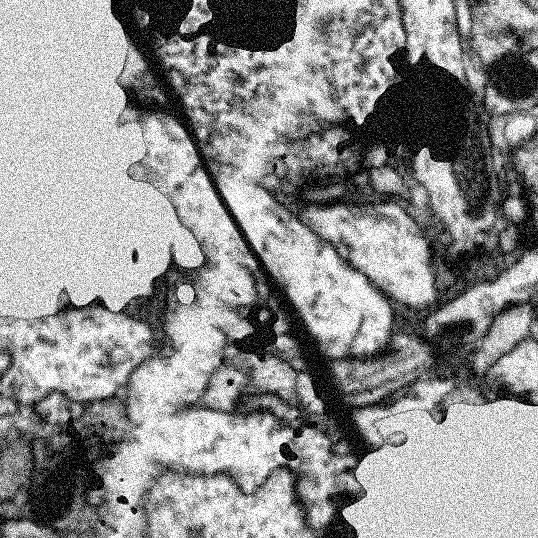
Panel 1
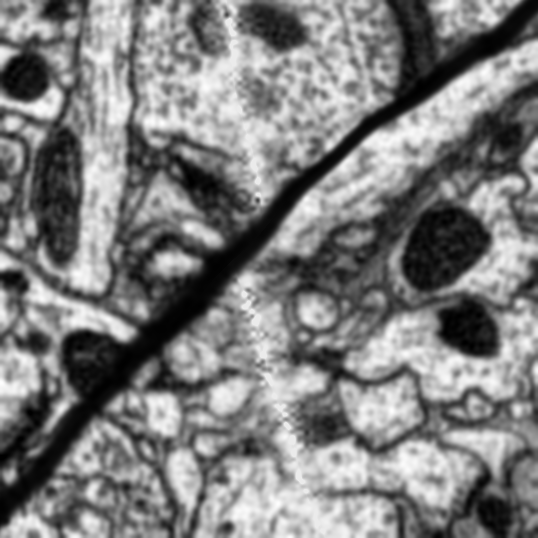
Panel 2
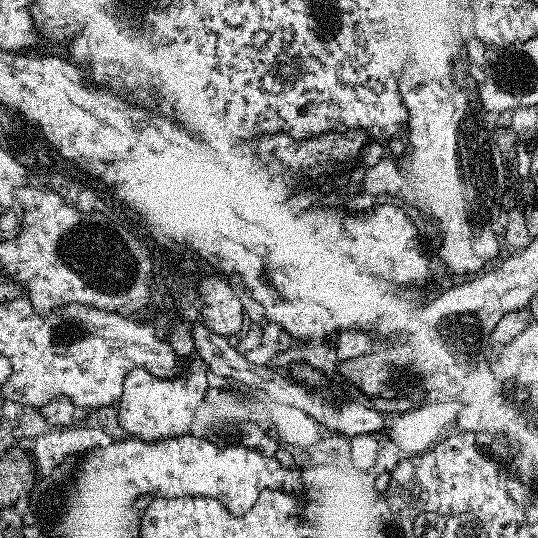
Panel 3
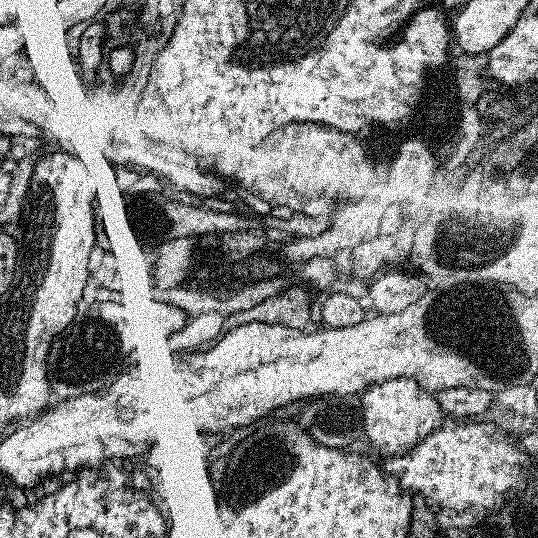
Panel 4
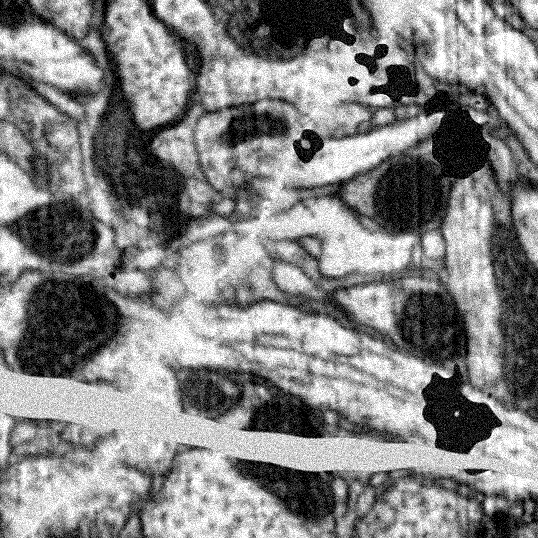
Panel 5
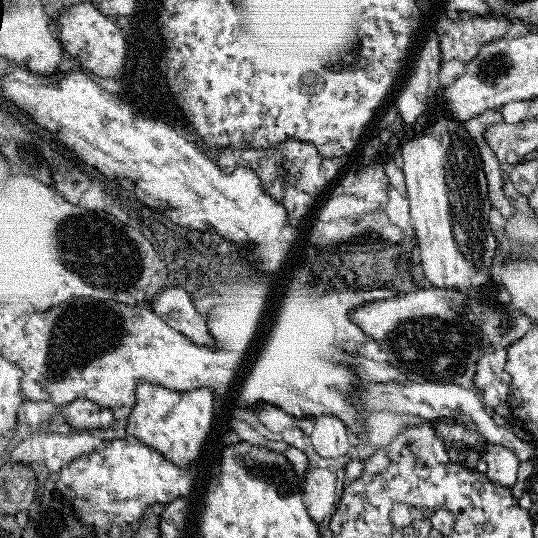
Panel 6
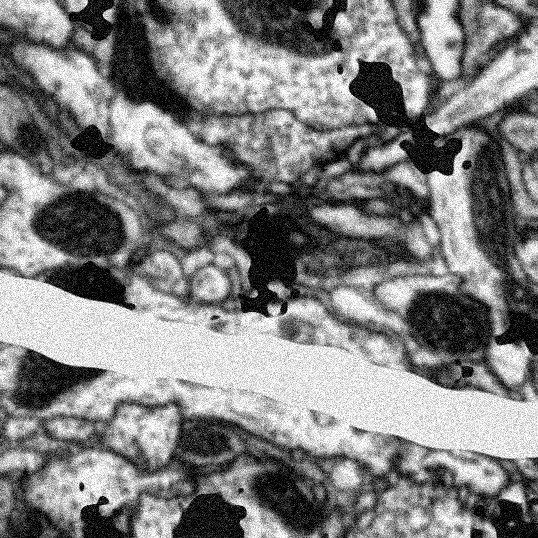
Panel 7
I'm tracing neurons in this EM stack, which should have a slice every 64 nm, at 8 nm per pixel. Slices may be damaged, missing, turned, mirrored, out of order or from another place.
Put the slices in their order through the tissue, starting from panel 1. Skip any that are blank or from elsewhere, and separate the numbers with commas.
1, 3, 2, 6, 7, 4, 5

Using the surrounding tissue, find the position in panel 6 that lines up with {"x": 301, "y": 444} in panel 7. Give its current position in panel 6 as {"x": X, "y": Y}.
{"x": 280, "y": 410}

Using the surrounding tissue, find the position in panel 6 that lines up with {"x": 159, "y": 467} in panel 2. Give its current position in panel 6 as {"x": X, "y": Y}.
{"x": 344, "y": 484}

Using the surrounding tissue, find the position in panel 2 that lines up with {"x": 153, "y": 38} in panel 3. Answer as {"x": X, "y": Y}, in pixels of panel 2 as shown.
{"x": 391, "y": 69}

